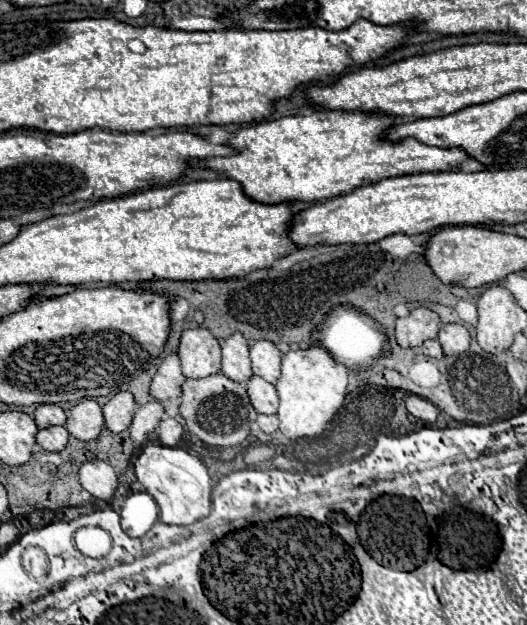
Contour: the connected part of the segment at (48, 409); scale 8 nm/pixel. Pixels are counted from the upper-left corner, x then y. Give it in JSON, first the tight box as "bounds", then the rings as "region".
{"bounds":[34,404,66,428],"region":[[[40,404],[34,412],[34,420],[36,420],[38,428],[48,428],[48,426],[56,426],[56,424],[66,424],[66,414],[56,404]]]}

